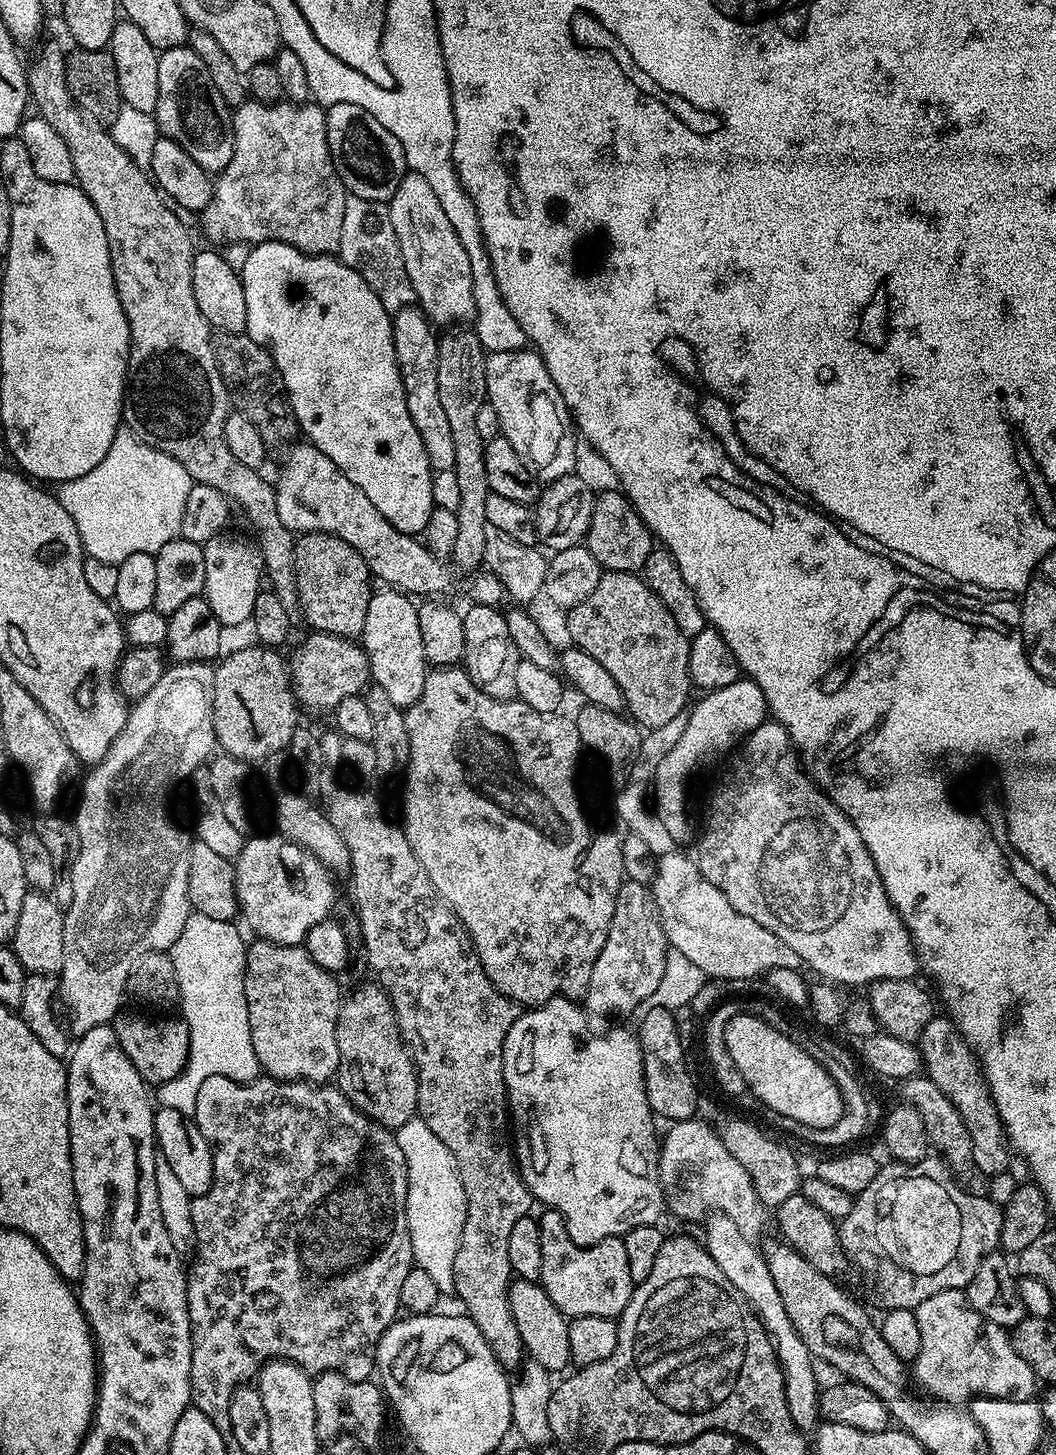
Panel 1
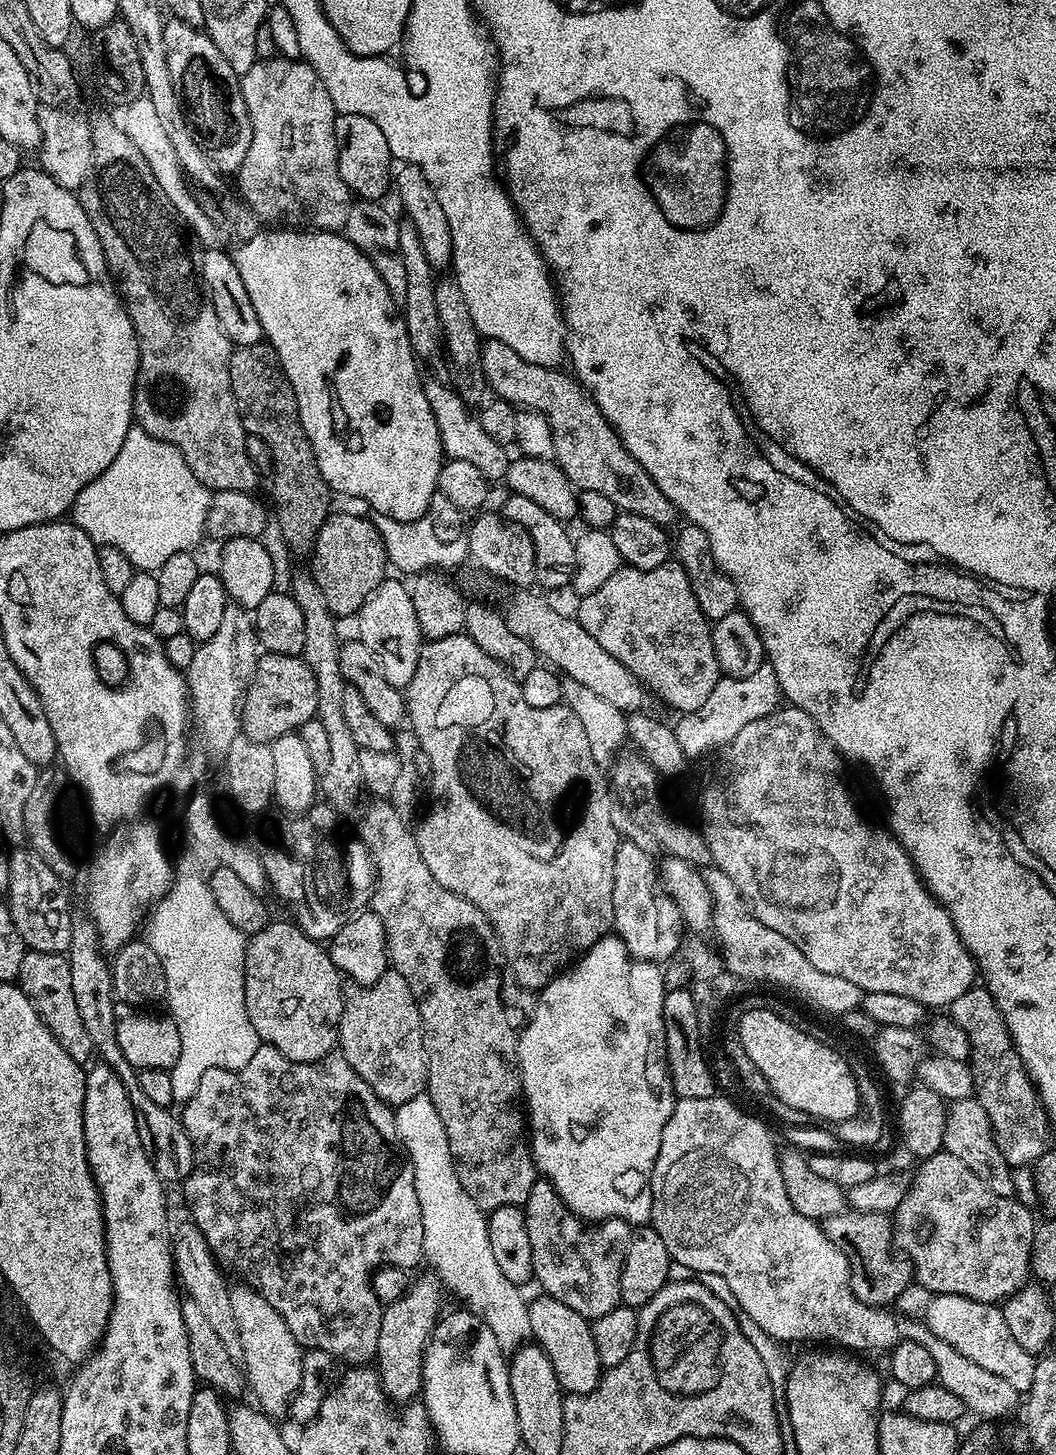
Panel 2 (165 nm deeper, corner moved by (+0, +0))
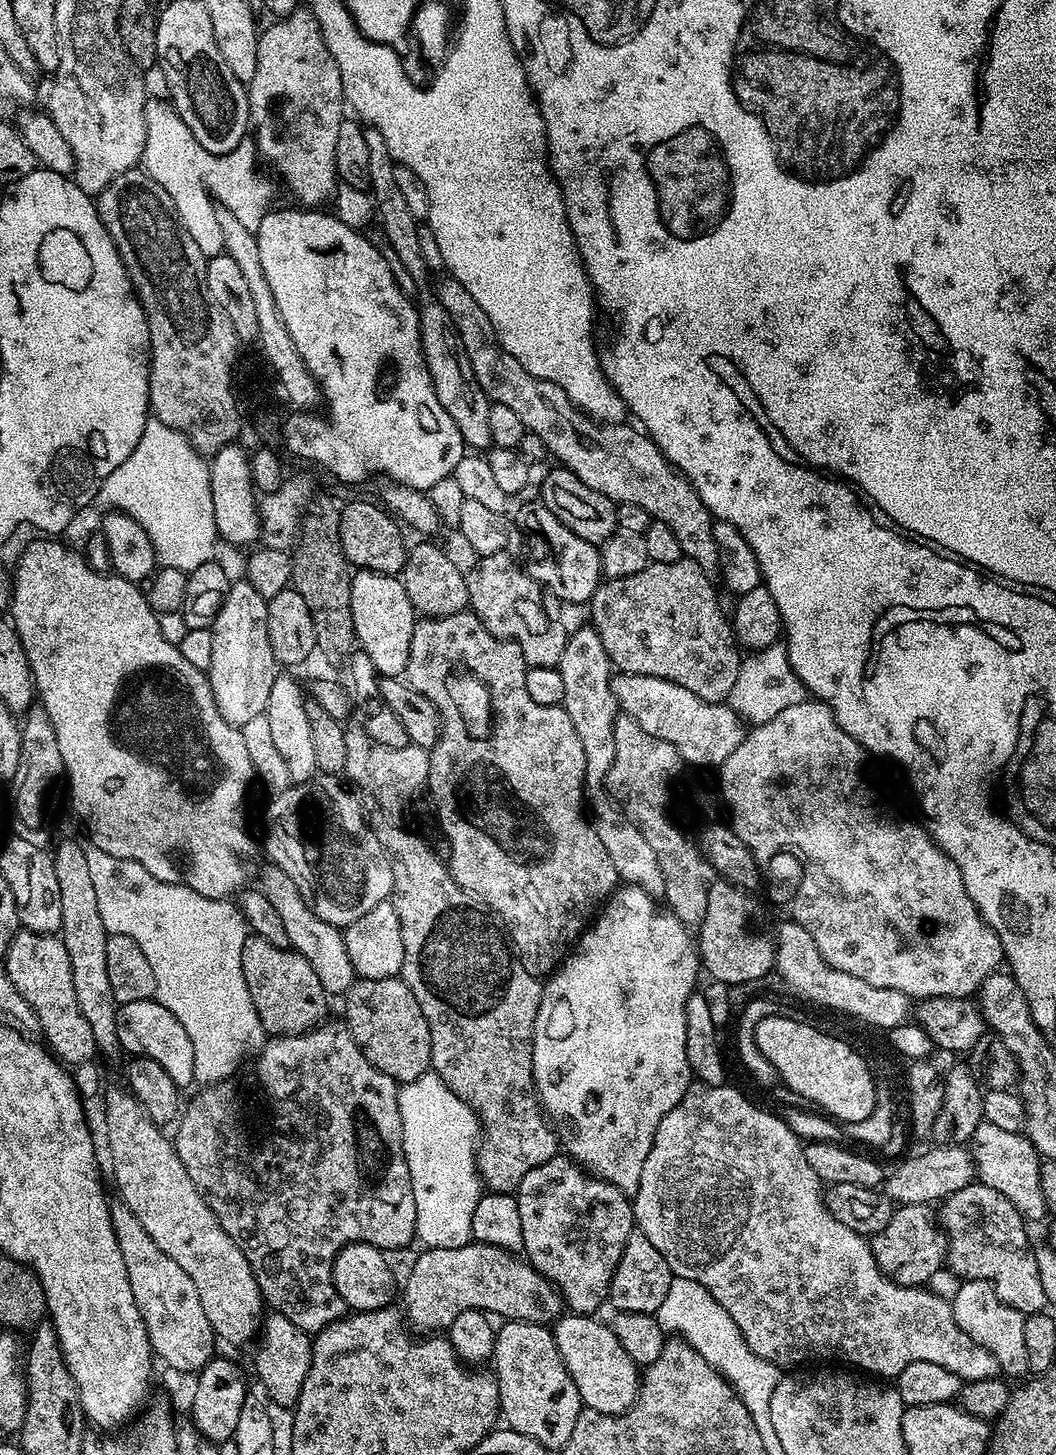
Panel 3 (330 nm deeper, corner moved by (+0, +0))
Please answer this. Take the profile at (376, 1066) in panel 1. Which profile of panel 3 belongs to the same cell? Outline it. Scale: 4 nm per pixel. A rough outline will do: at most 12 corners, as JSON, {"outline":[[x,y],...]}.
{"outline":[[357,978],[348,1033],[397,1085],[432,1067],[430,1026],[403,978]]}

